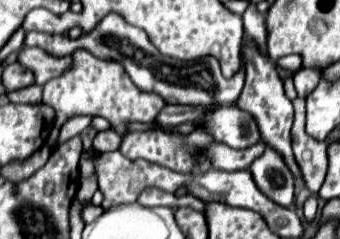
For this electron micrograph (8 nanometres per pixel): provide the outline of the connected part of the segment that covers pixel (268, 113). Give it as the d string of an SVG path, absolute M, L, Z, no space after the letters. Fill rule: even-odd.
M253 40L245 42L243 56L245 56L245 88L243 88L243 94L241 94L237 104L239 104L239 108L243 108L245 112L251 112L255 116L263 140L271 148L275 148L277 152L283 154L287 166L293 172L293 176L301 182L301 172L299 172L297 164L293 160L291 136L289 136L289 130L291 130L291 124L293 124L293 104L283 92L283 80L281 80L281 76L279 76L279 72L275 68L275 64L255 46Z

